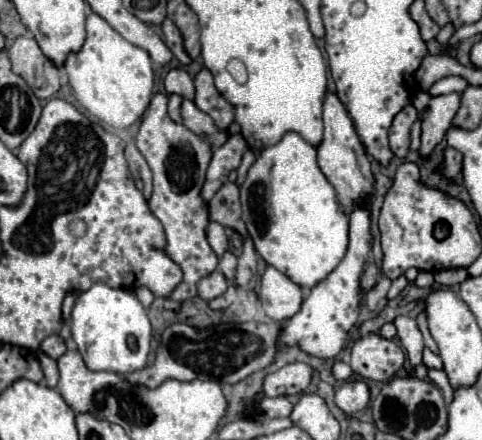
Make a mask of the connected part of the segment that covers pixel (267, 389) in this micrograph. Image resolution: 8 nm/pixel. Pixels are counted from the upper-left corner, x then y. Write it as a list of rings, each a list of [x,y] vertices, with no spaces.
[[[295,362],[285,364],[281,370],[271,372],[263,380],[265,396],[291,396],[303,392],[311,382],[311,366]]]

